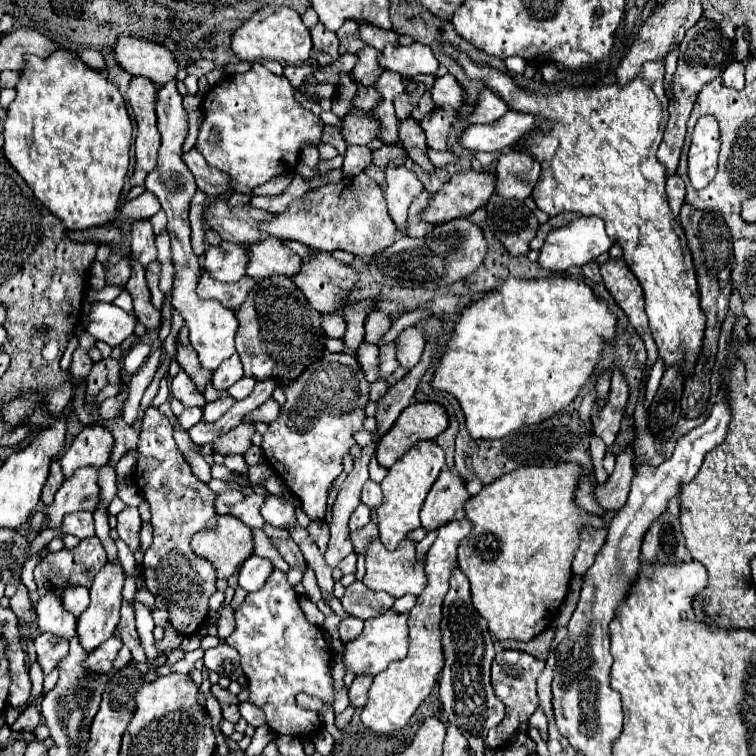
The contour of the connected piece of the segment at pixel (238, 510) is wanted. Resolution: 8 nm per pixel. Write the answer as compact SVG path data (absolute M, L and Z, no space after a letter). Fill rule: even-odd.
M249 494L245 496L241 502L237 502L237 506L233 506L231 516L239 518L241 522L245 522L249 528L261 528L263 526L263 518L259 514L259 508L263 504L263 496L259 494Z

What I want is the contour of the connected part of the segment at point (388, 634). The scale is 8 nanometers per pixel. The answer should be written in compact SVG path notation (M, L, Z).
M393 610L365 620L363 632L353 638L353 642L347 642L343 646L343 664L347 672L353 672L355 676L377 676L383 672L391 662L401 660L407 656L407 614L395 614Z

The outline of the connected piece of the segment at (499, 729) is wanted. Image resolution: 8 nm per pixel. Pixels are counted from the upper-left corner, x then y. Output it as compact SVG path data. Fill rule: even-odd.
M503 650L493 658L491 664L491 684L495 690L495 696L505 704L505 718L489 730L487 738L485 738L485 746L489 748L505 748L513 742L515 732L519 730L519 726L531 718L531 714L535 712L535 708L539 706L537 702L537 688L535 682L539 678L539 674L545 668L545 660L539 660L527 652L519 652L519 650Z

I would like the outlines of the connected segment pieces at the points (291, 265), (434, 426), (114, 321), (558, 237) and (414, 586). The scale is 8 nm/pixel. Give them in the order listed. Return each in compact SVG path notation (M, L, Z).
M265 238L261 242L247 244L247 250L249 250L247 276L251 278L265 278L273 274L291 278L301 268L301 256L293 254L277 238Z
M419 402L403 410L395 426L377 444L377 464L391 468L413 444L437 438L449 424L447 412L435 402Z
M93 302L89 318L87 332L95 340L101 340L109 346L119 346L125 338L129 338L137 322L133 314L127 314L125 310L107 302Z
M579 216L577 220L551 230L545 238L545 244L539 252L539 264L551 272L565 272L571 266L583 266L593 262L599 254L607 252L613 246L613 240L607 236L605 226L601 222L601 218L593 218L593 216Z
M373 540L369 546L367 546L367 556L365 556L365 566L367 566L367 572L363 576L363 584L369 588L369 590L383 590L387 594L391 594L393 598L401 598L405 594L413 594L413 596L419 596L421 590L425 588L427 584L427 578L425 578L425 572L423 572L423 560L417 562L415 560L415 542L411 540L405 540L401 542L393 552L387 550L381 540Z

